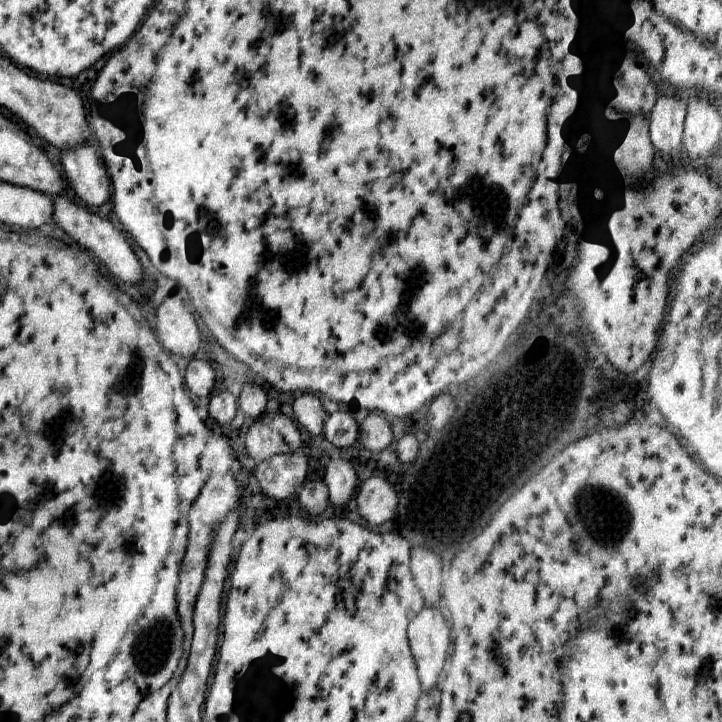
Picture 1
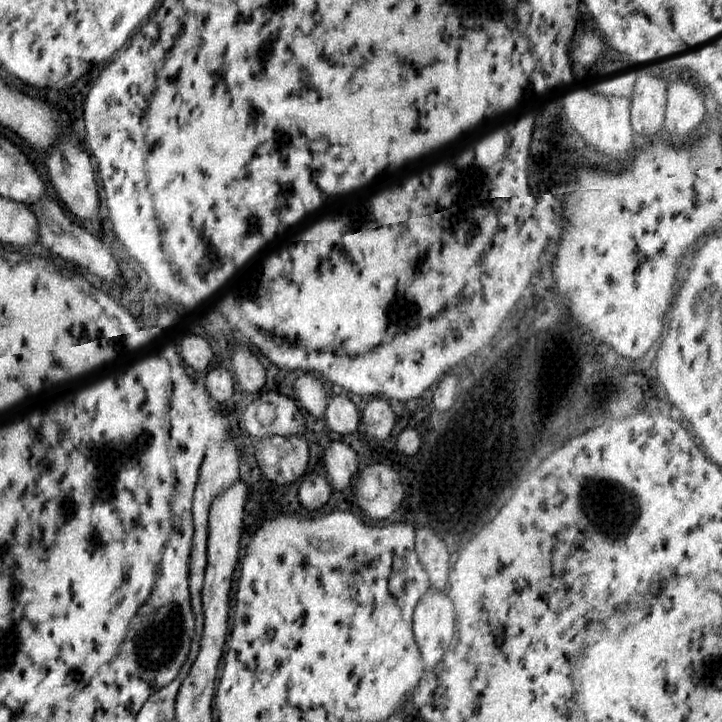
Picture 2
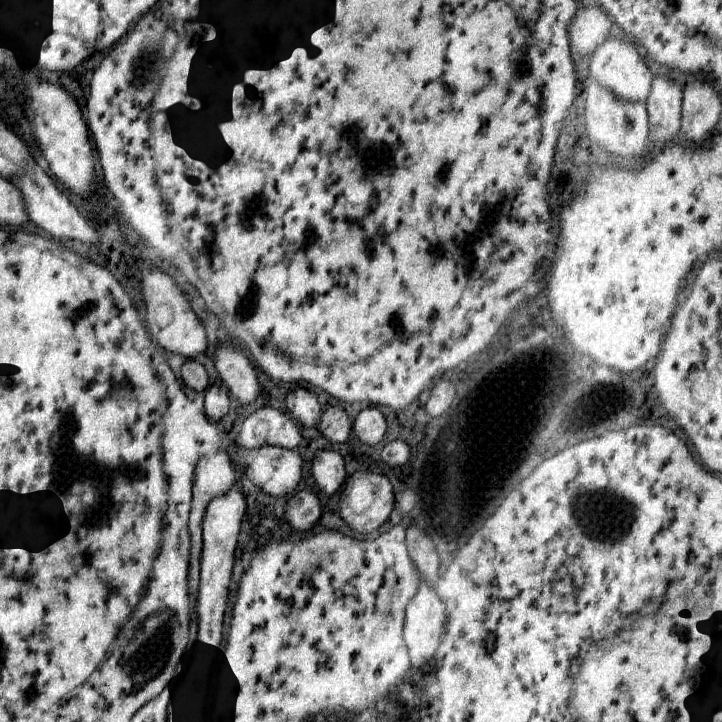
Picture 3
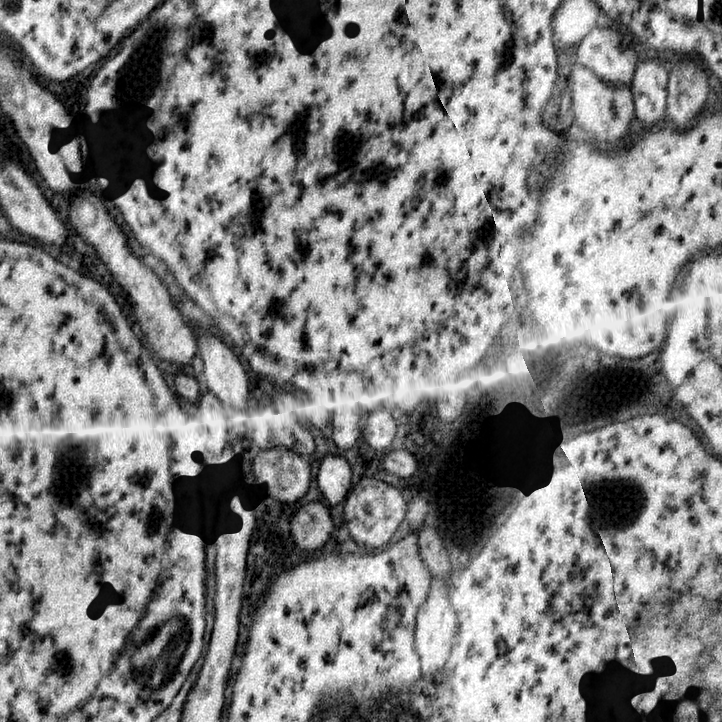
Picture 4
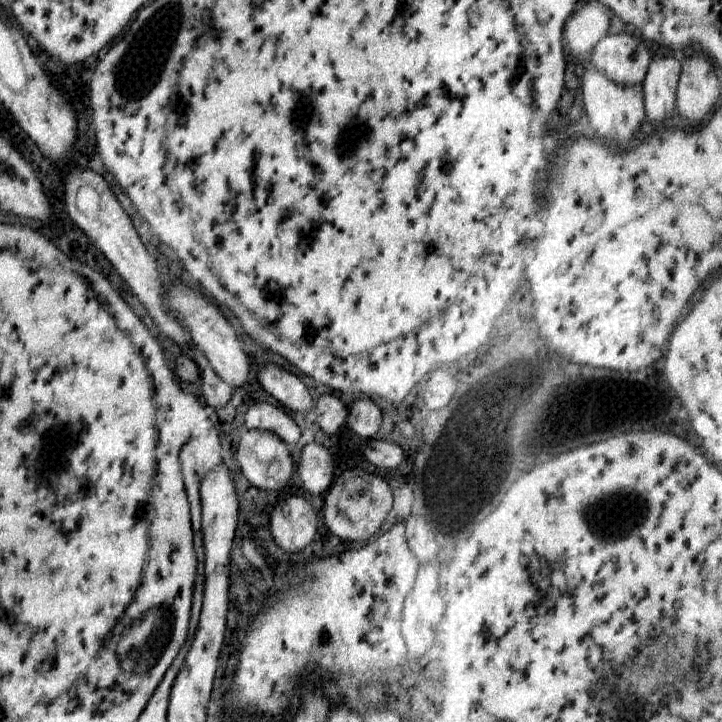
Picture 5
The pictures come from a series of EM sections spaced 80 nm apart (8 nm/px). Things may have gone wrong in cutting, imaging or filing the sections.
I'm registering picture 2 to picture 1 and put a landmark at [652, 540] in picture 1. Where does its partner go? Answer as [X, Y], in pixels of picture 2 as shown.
[660, 533]

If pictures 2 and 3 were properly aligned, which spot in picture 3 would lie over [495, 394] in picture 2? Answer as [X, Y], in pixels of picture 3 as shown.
[489, 405]

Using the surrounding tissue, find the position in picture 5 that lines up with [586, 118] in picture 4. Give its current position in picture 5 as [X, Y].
[598, 127]

